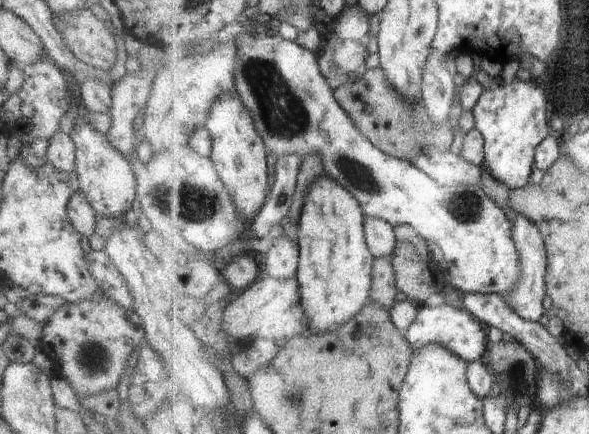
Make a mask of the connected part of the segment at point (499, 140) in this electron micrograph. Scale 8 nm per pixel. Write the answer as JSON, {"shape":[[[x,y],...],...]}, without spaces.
{"shape":[[[500,76],[495,88],[483,93],[474,114],[476,127],[486,140],[486,164],[503,183],[512,189],[527,186],[535,172],[538,148],[551,134],[551,118],[547,115],[549,100],[537,82],[518,78],[505,82]]]}

